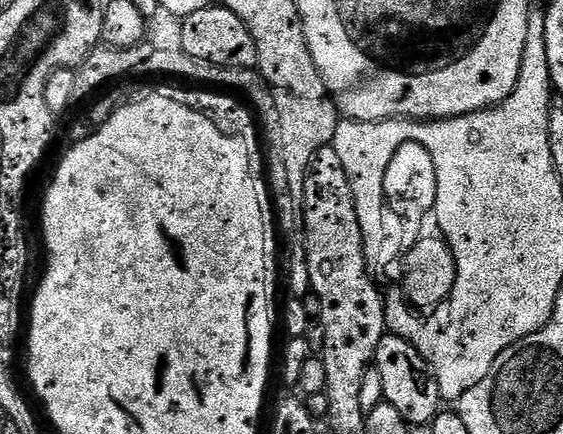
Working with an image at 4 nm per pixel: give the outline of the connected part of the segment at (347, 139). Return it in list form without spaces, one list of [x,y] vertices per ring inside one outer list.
[[[389,118],[387,120],[352,120],[343,119],[334,135],[333,147],[343,163],[348,182],[352,186],[352,194],[358,196],[358,190],[374,190],[374,194],[384,196],[386,178],[392,166],[392,154],[396,146],[406,140],[418,136],[422,142],[430,146],[430,118],[418,118],[418,126],[408,126],[408,118]]]

